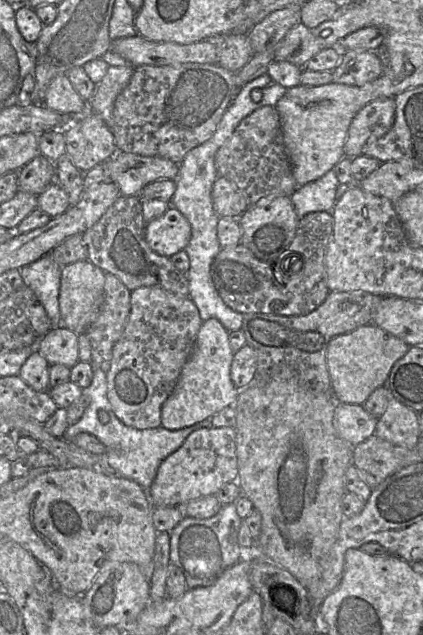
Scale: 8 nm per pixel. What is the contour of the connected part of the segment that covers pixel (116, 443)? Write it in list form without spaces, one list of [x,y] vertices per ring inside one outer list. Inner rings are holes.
[[[94,367],[93,379],[90,386],[83,390],[90,398],[89,406],[75,424],[67,427],[62,438],[70,441],[79,433],[93,435],[107,449],[102,454],[102,462],[108,463],[115,469],[119,476],[137,482],[146,492],[149,491],[156,478],[161,463],[179,449],[192,432],[211,426],[211,418],[177,430],[169,430],[162,426],[150,429],[137,429],[125,425],[116,416],[108,400],[106,373],[97,367]]]

